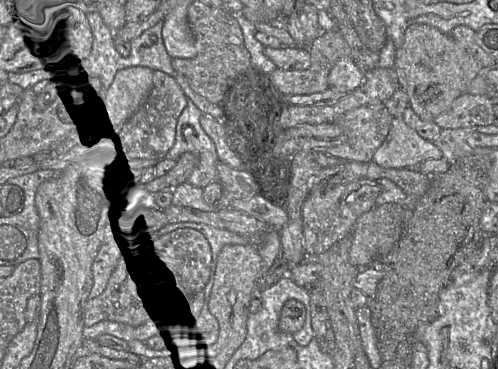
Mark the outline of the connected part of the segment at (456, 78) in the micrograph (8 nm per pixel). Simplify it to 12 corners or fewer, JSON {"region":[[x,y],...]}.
{"region":[[406,29],[394,62],[413,112],[433,121],[482,70],[450,34]]}

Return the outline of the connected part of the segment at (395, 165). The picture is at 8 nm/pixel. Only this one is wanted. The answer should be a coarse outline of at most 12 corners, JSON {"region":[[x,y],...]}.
{"region":[[393,118],[372,162],[407,169],[441,157],[403,118]]}

